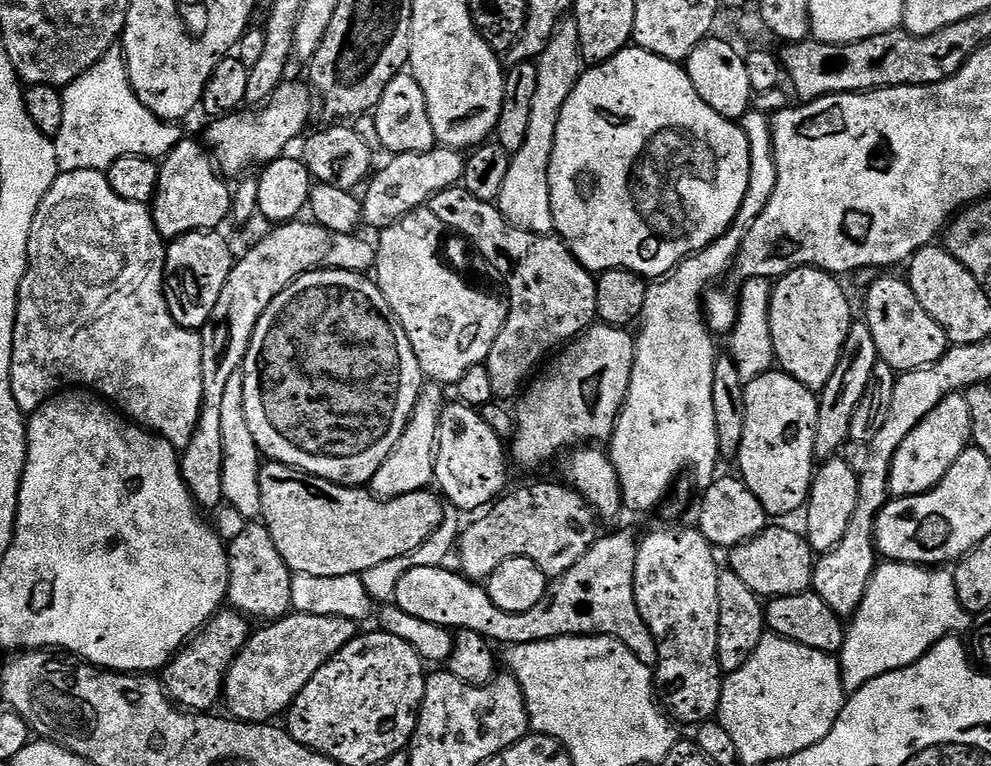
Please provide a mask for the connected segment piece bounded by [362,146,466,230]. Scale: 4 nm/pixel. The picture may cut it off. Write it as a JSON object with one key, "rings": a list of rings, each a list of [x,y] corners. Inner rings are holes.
{"rings":[[[437,146],[430,152],[422,154],[402,154],[401,156],[393,155],[392,160],[384,169],[377,171],[371,177],[370,183],[367,185],[368,193],[362,196],[362,220],[365,225],[376,228],[375,230],[383,230],[396,224],[406,214],[410,214],[415,208],[423,208],[427,205],[439,192],[447,188],[457,187],[464,179],[464,168],[466,160],[457,149]]]}

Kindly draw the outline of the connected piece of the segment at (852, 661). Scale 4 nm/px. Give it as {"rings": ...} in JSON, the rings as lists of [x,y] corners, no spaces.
{"rings":[[[881,563],[872,573],[859,610],[847,625],[844,649],[838,654],[845,693],[854,693],[882,674],[918,662],[938,641],[960,634],[969,624],[969,613],[960,605],[951,571],[919,564]]]}

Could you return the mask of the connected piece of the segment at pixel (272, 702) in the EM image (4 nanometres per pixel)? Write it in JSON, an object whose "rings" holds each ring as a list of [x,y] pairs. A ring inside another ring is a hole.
{"rings":[[[293,611],[283,616],[281,620],[265,623],[251,633],[243,650],[238,653],[236,660],[228,667],[228,676],[224,679],[223,699],[228,700],[227,711],[235,719],[247,720],[250,724],[262,724],[277,719],[276,715],[287,713],[296,696],[358,634],[358,624],[353,620],[338,616],[319,616],[318,614],[306,614]]]}

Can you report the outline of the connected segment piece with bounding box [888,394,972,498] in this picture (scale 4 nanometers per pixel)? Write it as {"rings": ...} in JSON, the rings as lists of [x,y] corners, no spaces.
{"rings":[[[964,394],[947,396],[941,404],[898,446],[888,475],[888,490],[893,497],[917,496],[929,492],[954,466],[956,459],[969,447],[972,438],[972,411]]]}

